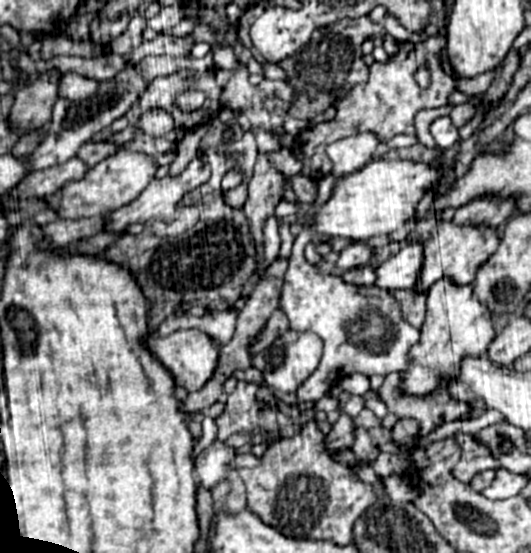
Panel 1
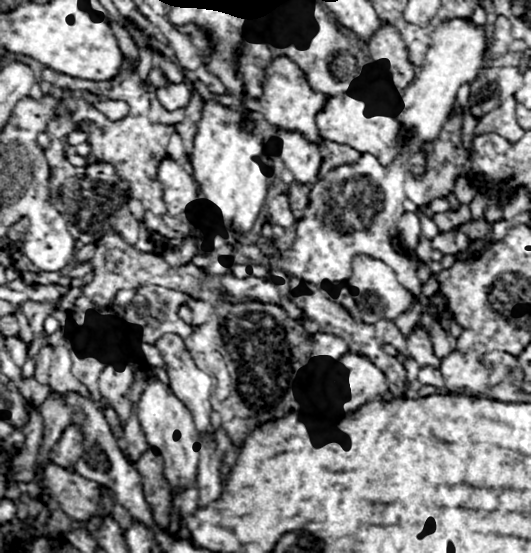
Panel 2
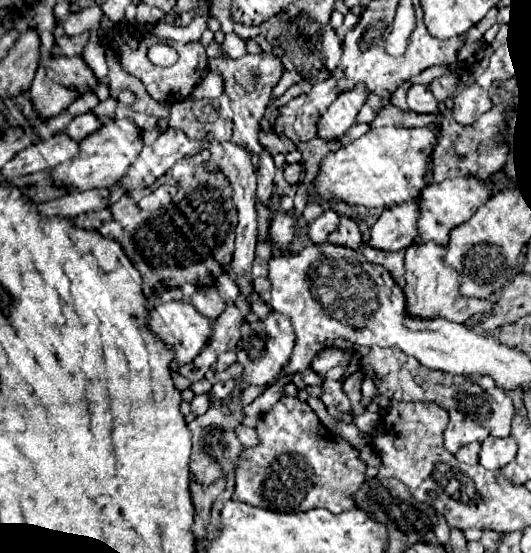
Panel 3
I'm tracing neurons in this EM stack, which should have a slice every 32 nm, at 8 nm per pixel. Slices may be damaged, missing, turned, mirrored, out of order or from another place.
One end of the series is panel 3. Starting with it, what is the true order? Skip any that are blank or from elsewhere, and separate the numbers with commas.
3, 2, 1

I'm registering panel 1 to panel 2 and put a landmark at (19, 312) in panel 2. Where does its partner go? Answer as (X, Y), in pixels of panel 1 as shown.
(206, 15)

